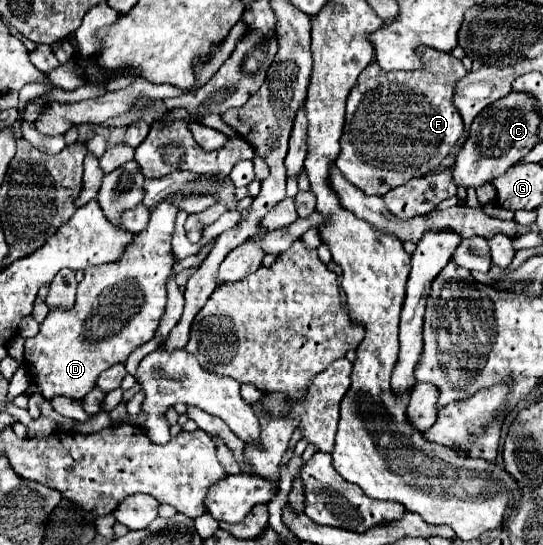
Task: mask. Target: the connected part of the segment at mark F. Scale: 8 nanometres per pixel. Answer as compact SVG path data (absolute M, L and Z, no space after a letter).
M417 47L417 55L423 61L423 67L415 71L387 73L377 67L377 61L369 63L369 67L359 75L359 85L355 85L347 97L347 121L341 137L337 169L367 195L385 195L389 189L403 185L413 177L435 171L463 135L461 113L453 107L453 87L457 85L457 79L467 75L465 67L449 53L431 47Z

